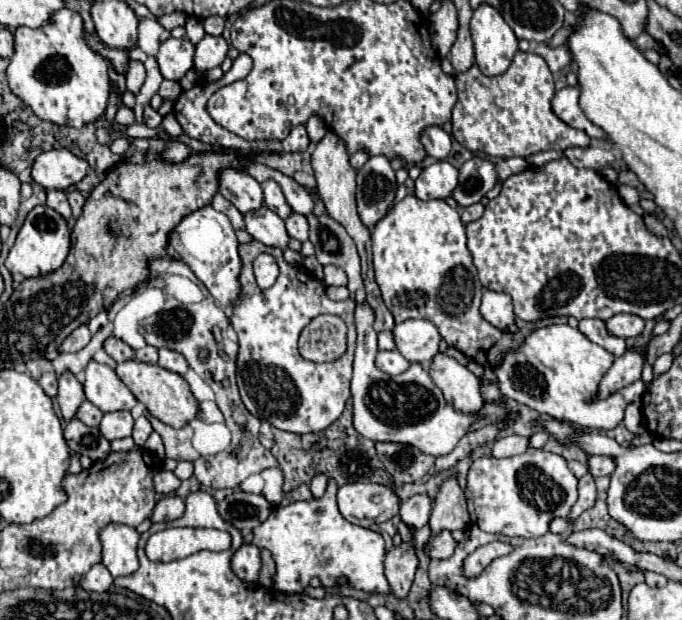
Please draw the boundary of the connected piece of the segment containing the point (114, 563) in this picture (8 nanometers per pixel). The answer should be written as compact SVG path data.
M107 525L99 533L103 551L101 563L113 577L125 577L137 571L137 541L139 533L127 525Z

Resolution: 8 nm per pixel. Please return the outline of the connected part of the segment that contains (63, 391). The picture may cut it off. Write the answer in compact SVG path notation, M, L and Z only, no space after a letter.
M65 371L59 377L59 393L57 393L57 403L61 407L63 419L71 421L79 409L79 405L83 403L85 393L83 393L83 385L75 379L73 373Z

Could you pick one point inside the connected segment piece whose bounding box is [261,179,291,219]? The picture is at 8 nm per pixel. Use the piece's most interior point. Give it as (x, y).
(274, 199)

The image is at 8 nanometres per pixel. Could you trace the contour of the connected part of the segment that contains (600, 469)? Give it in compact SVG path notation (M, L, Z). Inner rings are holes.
M591 455L589 457L589 471L591 471L593 477L607 477L615 471L615 459L613 457Z

